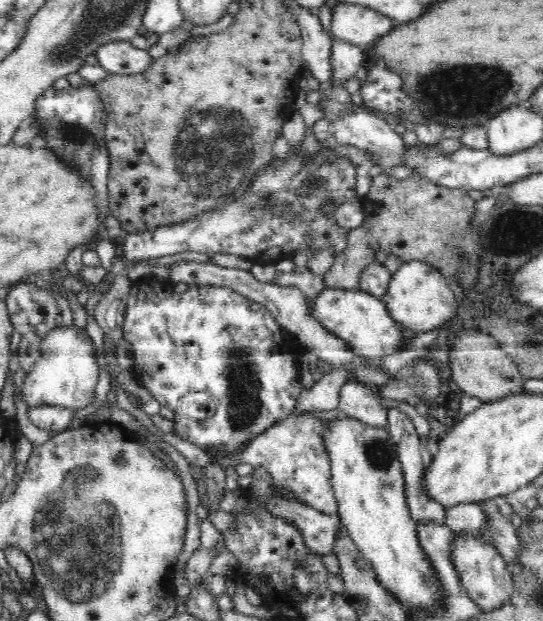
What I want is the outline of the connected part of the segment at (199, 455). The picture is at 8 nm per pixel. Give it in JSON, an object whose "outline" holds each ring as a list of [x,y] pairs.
{"outline":[[[311,412],[291,415],[289,418],[273,424],[266,432],[259,434],[235,457],[230,457],[230,454],[226,454],[225,457],[210,456],[195,444],[182,440],[172,431],[170,433],[162,432],[159,435],[186,458],[192,469],[202,469],[209,464],[217,464],[224,470],[230,466],[235,468],[239,464],[262,467],[266,469],[272,478],[274,487],[278,487],[280,494],[293,494],[293,498],[299,502],[308,504],[326,514],[336,515],[338,503],[331,484],[330,457],[328,457],[326,445],[322,441],[322,432],[326,426],[328,426],[328,421],[314,418],[311,416]]]}

